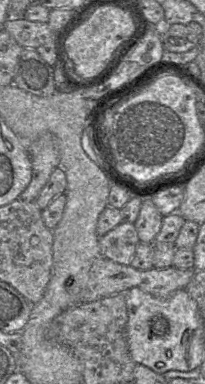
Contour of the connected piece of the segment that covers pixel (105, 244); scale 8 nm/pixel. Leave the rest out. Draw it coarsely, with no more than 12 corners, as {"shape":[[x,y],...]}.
{"shape":[[121,222],[98,239],[101,255],[131,263],[139,242]]}

